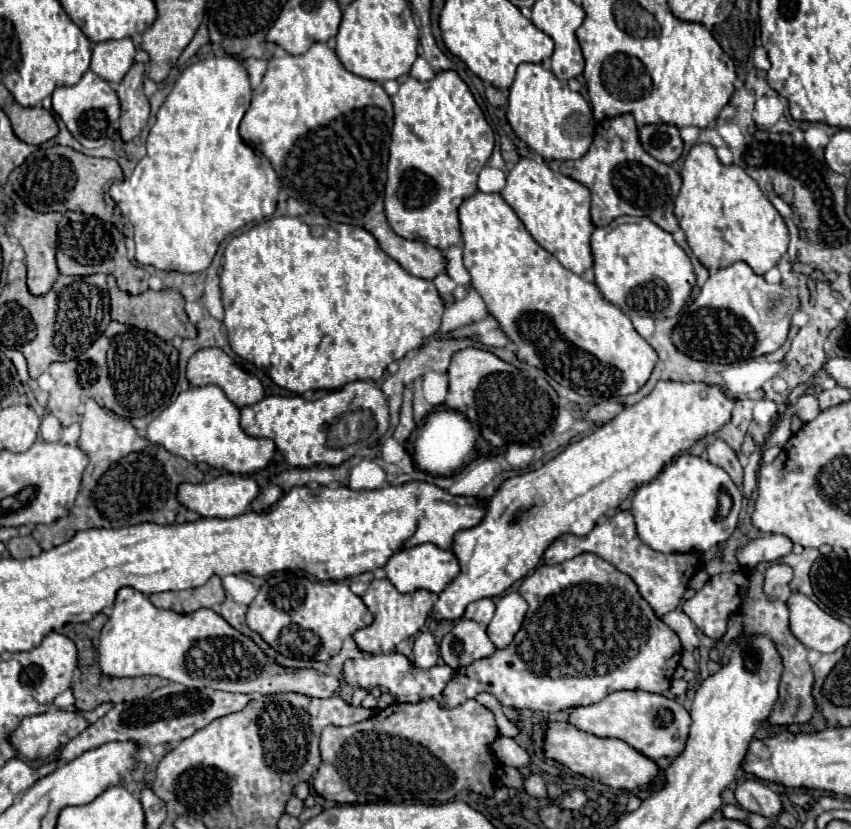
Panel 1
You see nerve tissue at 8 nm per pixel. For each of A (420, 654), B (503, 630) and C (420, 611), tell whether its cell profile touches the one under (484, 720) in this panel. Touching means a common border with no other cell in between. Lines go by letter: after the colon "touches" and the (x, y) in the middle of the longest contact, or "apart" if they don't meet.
A: apart
B: apart
C: apart

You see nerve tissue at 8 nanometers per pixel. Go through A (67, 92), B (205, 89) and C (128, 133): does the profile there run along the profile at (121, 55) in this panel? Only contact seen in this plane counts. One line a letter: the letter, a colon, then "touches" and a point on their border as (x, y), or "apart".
A: touches (102, 78)
B: apart
C: touches (126, 73)

